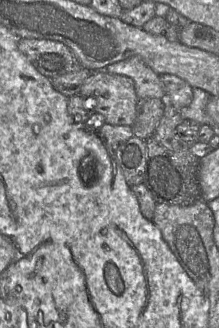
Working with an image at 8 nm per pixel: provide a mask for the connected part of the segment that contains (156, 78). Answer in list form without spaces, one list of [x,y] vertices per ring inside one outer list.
[[[130,57],[108,65],[105,70],[110,74],[125,75],[134,81],[139,99],[166,99],[166,92],[160,76],[138,57]]]

